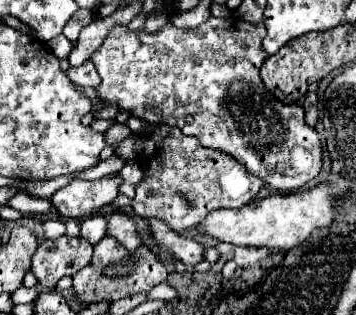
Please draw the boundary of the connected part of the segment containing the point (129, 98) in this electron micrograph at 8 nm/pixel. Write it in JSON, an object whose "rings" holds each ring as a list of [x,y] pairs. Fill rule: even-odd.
{"rings":[[[211,16],[207,20],[207,38],[201,36],[201,26],[195,30],[167,26],[163,32],[129,30],[127,26],[111,28],[103,44],[89,58],[101,76],[101,86],[97,88],[99,96],[107,104],[119,102],[121,110],[129,110],[137,118],[177,126],[183,134],[197,136],[201,144],[231,154],[269,188],[279,192],[303,188],[303,184],[311,182],[321,170],[321,140],[315,128],[305,124],[303,108],[299,104],[279,104],[265,90],[259,76],[259,68],[267,58],[267,52],[263,52],[261,46],[265,36],[263,22],[253,24],[243,18]]]}

